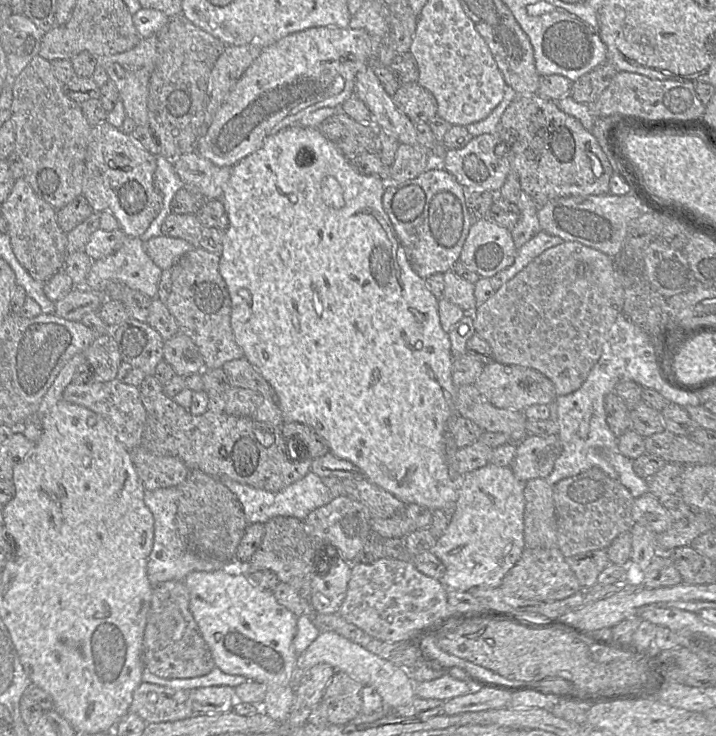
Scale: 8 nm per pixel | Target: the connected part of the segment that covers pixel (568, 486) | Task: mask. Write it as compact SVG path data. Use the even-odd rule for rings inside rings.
M597 467L576 476L560 480L553 486L556 515L557 547L565 558L594 550L607 549L622 533L630 532L635 522L632 518L634 497L620 481L610 478Z

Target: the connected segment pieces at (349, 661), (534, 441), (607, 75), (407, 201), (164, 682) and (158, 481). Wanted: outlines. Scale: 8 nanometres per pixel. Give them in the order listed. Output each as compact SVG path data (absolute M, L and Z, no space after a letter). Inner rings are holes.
M335 632L320 633L308 648L298 656L293 674L293 687L295 689L298 687L308 670L322 663L332 666L336 672L346 673L363 686L373 687L387 708L406 706L415 698L414 682L407 670L378 657Z
M527 435L517 443L516 455L510 465L515 477L521 482L546 478L562 453L562 444L557 435Z
M605 61L573 82L570 96L578 103L591 106L618 72L611 62Z
M432 164L414 179L400 183L386 183L382 205L402 245L413 271L422 279L445 273L458 261L465 239L472 225L466 205L467 190L440 164Z
M215 666L208 674L204 676L186 679L161 678L152 674L149 670L144 668L142 673L142 681L169 688L190 690L193 688L210 686L231 686L235 688L238 685L246 683L249 680L241 675L230 675L224 673L217 666Z
M141 445L129 451L145 490L177 487L190 472L190 469L177 457L156 454Z

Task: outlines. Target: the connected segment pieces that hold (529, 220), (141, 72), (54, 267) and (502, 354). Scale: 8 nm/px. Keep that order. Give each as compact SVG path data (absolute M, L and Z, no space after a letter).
M522 191L516 205L520 211L520 217L511 229L511 236L518 249L542 229L537 214L539 207L530 196Z
M153 35L142 38L138 45L129 51L100 58L100 64L118 89L126 116L133 119L137 126L149 126L147 102L150 77L157 60L157 45L158 35Z
M24 178L15 180L10 195L1 205L1 215L8 224L8 236L13 253L29 275L39 282L46 282L64 268L67 235L57 223L56 211L34 192Z
M564 241L537 256L471 313L475 333L489 343L494 361L539 371L551 380L556 395L563 396L582 386L600 358L609 332L623 310L624 293L613 258L580 242Z

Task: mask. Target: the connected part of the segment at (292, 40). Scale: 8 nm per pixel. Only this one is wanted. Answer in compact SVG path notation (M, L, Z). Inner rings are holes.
M312 27L287 35L264 47L217 110L206 133L199 138L196 151L217 166L234 166L258 150L269 136L298 124L310 112L323 107L340 108L346 100L354 96L356 74L365 64L369 64L371 56L370 35L364 29L350 27Z

